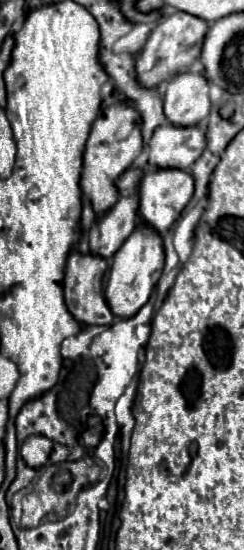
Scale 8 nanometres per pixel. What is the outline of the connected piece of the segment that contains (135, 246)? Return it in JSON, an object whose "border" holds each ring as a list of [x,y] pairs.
{"border":[[[139,223],[137,229],[131,233],[131,237],[121,245],[121,249],[111,259],[111,269],[105,283],[105,301],[115,317],[129,319],[137,315],[137,311],[149,301],[155,283],[161,277],[163,263],[165,263],[165,253],[161,235],[151,227]]]}

